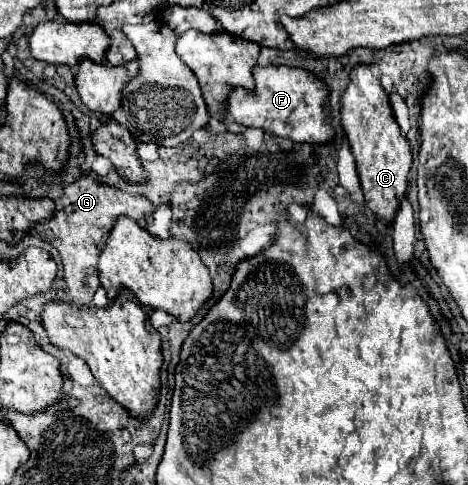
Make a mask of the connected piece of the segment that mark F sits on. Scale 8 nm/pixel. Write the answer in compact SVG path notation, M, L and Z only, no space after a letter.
M254 66L256 88L232 88L224 110L226 116L242 126L262 128L270 134L290 138L294 142L328 142L334 128L328 124L328 88L308 70L290 66Z

